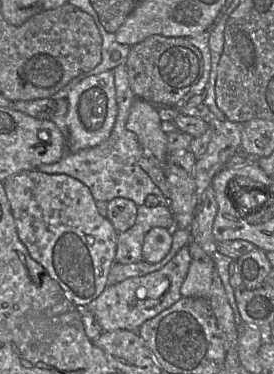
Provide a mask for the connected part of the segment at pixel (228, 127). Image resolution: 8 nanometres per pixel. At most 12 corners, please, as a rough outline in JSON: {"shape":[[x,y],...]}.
{"shape":[[209,121],[212,137],[194,166],[197,203],[240,152],[242,124]]}

